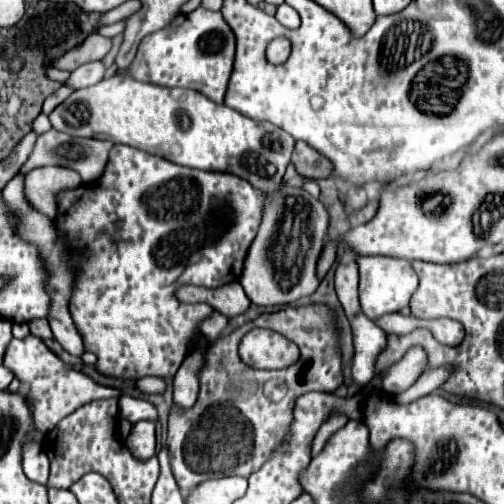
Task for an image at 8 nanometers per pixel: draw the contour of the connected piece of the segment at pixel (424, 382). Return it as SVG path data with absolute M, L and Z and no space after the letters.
M439 367L439 369L431 369L427 373L423 373L407 391L403 391L401 395L395 395L393 401L395 403L407 403L407 401L415 401L423 395L435 393L439 391L439 385L443 385L443 381L449 377L449 369L447 367Z

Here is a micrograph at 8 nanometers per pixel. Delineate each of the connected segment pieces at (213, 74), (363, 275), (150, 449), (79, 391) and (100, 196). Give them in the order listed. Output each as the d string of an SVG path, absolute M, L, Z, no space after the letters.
M197 7L189 15L175 17L167 29L147 35L147 39L141 41L133 63L117 73L129 75L143 83L157 83L161 87L187 87L203 93L215 103L223 103L233 69L233 55L235 35L223 15Z
M359 257L359 301L369 319L377 319L385 313L403 311L409 307L409 299L419 287L419 277L407 259L393 257Z
M139 421L133 425L125 445L131 449L133 457L147 460L156 454L156 422Z
M29 335L25 339L13 339L5 351L3 365L13 371L13 375L29 385L27 401L33 405L33 425L39 429L39 433L49 433L63 417L67 417L71 411L79 409L81 405L103 399L103 397L120 397L121 390L106 387L95 383L91 377L69 369L47 345L35 337Z
M113 145L99 181L59 193L55 227L81 253L81 275L73 285L69 311L83 337L85 351L97 355L97 371L117 379L147 375L171 379L199 341L201 321L213 313L213 307L203 303L181 305L173 297L175 289L187 283L221 287L237 281L263 213L265 195L249 181L233 173L181 167L127 145Z

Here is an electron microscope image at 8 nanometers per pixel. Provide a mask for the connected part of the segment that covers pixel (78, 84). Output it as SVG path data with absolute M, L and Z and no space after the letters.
M101 61L87 63L87 65L81 65L79 69L75 69L71 73L71 77L65 81L65 85L71 87L73 91L83 89L83 87L91 87L103 79L103 73L105 73L105 67Z

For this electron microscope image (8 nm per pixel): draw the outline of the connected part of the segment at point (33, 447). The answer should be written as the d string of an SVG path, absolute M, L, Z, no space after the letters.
M27 441L23 445L23 471L31 481L47 485L49 457L43 451L43 445L39 441Z

